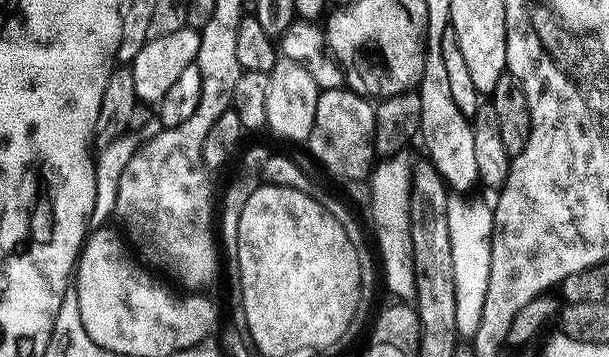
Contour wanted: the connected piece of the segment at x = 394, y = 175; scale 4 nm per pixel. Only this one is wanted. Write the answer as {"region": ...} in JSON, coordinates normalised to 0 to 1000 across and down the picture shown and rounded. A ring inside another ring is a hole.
{"region":[[[670,420],[650,429],[645,440],[614,465],[606,496],[609,535],[609,602],[619,664],[619,703],[626,728],[629,793],[658,843],[683,835],[680,765],[680,692],[673,658],[673,535],[678,507],[678,448]]]}

